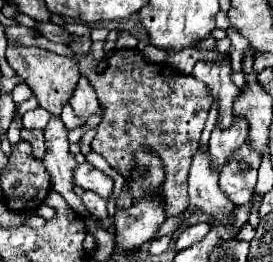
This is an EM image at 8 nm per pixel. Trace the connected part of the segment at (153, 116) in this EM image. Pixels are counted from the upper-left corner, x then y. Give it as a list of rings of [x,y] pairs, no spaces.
[[[76,38],[66,46],[76,54],[74,62],[80,68],[80,74],[92,82],[92,88],[100,100],[102,120],[96,126],[92,150],[102,154],[122,176],[128,176],[132,170],[132,154],[136,150],[150,148],[158,152],[166,166],[162,194],[166,198],[168,216],[184,212],[188,208],[188,170],[212,106],[212,96],[206,86],[188,74],[178,72],[166,62],[152,64],[144,60],[138,50],[114,50],[108,58],[104,58],[108,64],[106,70],[98,72],[98,62],[90,52],[90,38]]]

